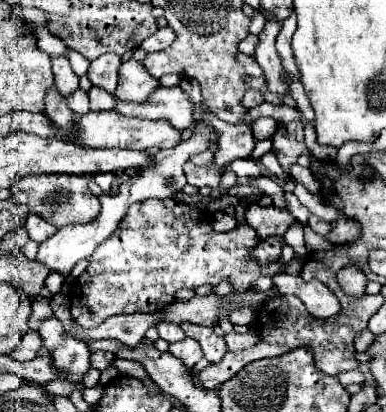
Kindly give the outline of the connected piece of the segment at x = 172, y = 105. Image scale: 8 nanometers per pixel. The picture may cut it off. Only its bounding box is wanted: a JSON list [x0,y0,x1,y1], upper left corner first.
[115,87,197,131]

